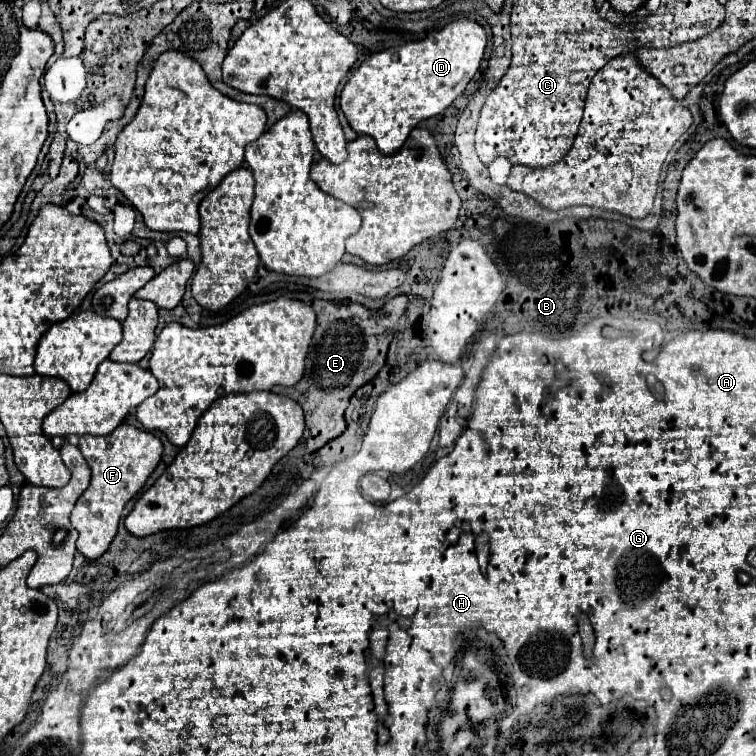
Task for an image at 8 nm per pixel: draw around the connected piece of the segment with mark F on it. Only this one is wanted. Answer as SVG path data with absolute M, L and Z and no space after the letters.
M121 424L107 436L81 436L79 450L85 456L91 468L91 484L77 500L71 512L71 524L79 532L77 550L87 560L97 560L111 544L117 534L117 526L123 514L125 504L143 488L149 474L161 460L163 444L161 440L147 432L129 424Z

